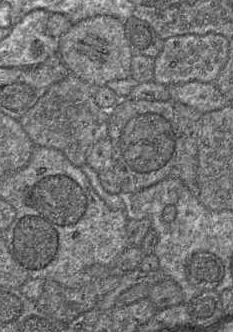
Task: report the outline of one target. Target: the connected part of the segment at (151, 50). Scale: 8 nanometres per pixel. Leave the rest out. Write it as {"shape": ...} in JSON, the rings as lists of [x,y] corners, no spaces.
{"shape":[[[131,17],[124,21],[124,29],[133,55],[156,58],[161,53],[164,40],[145,21]]]}

